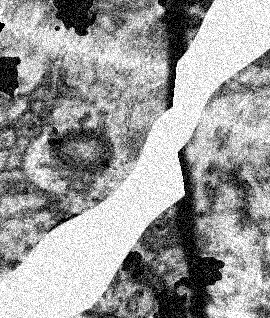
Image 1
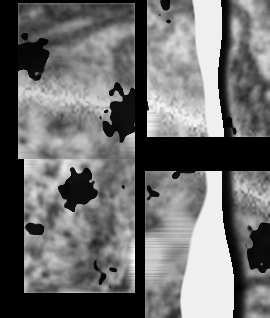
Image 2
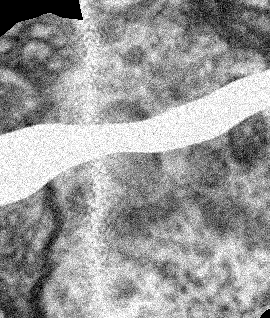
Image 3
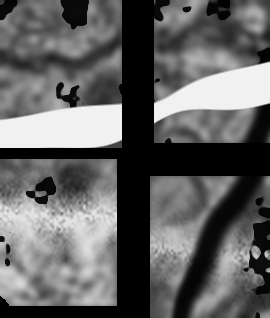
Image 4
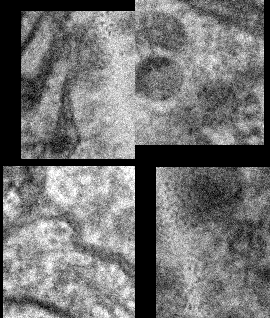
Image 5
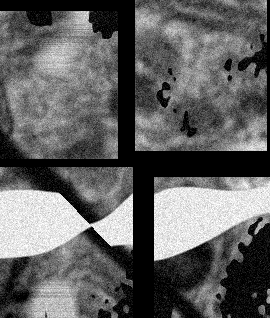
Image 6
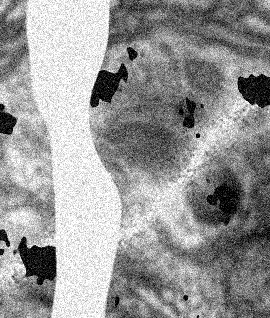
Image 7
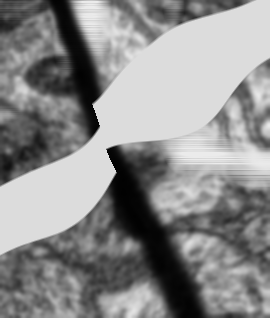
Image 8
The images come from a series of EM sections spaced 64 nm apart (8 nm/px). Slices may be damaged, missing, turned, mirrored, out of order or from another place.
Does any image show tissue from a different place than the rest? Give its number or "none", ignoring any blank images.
none

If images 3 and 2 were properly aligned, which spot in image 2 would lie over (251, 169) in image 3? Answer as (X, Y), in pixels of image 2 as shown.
(105, 77)

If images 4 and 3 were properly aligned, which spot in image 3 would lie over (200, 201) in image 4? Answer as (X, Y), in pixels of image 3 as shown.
(134, 106)

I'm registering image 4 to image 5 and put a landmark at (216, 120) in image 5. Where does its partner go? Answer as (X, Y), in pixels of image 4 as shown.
(106, 251)

